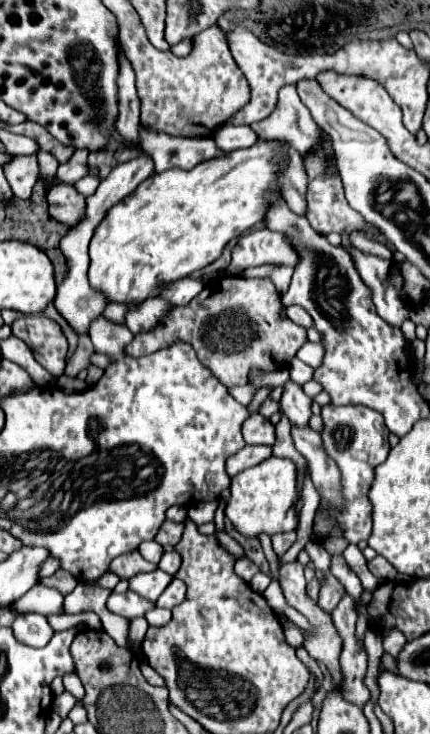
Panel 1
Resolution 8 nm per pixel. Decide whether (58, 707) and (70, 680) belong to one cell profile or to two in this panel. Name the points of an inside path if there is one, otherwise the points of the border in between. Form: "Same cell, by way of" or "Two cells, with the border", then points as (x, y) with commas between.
Two cells, with the border (66, 690), (69, 693), (72, 693), (78, 699), (78, 702)

